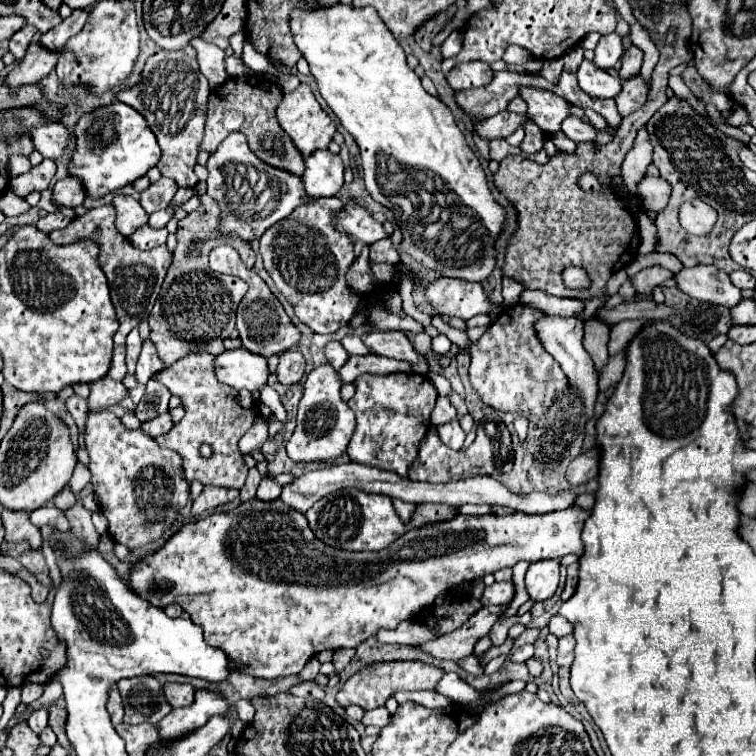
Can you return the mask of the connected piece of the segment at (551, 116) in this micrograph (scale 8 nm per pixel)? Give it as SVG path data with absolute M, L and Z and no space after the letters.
M518 87L520 97L528 105L528 119L534 121L546 133L560 131L564 117L570 115L570 105L560 97L554 95L550 89L542 87Z

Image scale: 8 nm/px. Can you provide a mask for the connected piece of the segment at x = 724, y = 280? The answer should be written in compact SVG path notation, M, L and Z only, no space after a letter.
M698 265L692 269L684 267L674 277L678 281L678 289L698 301L734 307L742 299L742 291L732 285L728 273L710 265Z

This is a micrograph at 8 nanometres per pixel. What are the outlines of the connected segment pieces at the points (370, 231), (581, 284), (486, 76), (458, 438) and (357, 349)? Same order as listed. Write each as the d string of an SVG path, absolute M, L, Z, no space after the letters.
M346 203L346 211L338 215L338 229L366 245L372 245L374 241L388 237L384 227L378 221L374 221L368 211L352 203Z
M566 267L562 271L562 279L566 289L588 289L590 287L590 279L586 275L586 271L582 267Z
M470 61L470 63L460 63L456 65L448 75L446 81L454 91L462 89L474 89L474 87L484 87L492 79L492 69L490 65L482 61Z
M452 419L450 423L444 423L442 427L438 427L438 435L440 435L442 443L446 443L448 447L452 447L452 449L456 449L456 451L462 449L464 437L466 437L466 433L462 431L458 419Z
M348 333L344 339L342 339L342 347L350 353L350 355L368 355L372 351L368 351L368 347L362 343L362 339L354 333Z

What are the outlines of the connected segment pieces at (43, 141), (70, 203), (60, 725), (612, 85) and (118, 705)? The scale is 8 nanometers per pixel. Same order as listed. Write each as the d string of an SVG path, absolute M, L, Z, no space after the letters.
M62 123L30 127L30 131L26 131L26 133L30 135L34 149L40 151L48 159L62 155L72 145L72 135L66 131L66 127Z
M76 177L60 179L52 189L52 203L56 207L78 207L84 199L86 195L82 193L82 183Z
M50 705L50 721L48 725L52 727L52 731L56 733L58 737L58 743L62 747L68 747L68 739L66 739L66 733L64 733L64 725L66 725L66 709L60 709L56 705Z
M582 61L578 69L578 83L582 91L594 97L616 97L622 91L622 79L608 75L592 61Z
M110 687L108 691L108 703L106 703L106 709L110 713L110 719L112 719L112 725L118 725L122 723L122 717L124 717L124 707L122 707L122 699L120 699L120 691L118 687Z

